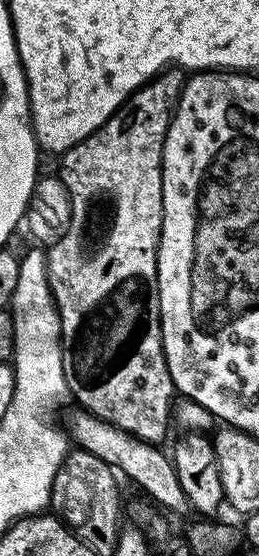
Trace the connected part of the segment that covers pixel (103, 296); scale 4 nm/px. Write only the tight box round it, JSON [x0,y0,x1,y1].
[48,66,187,444]

